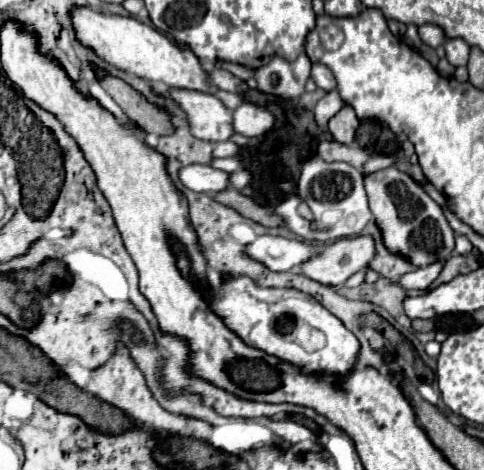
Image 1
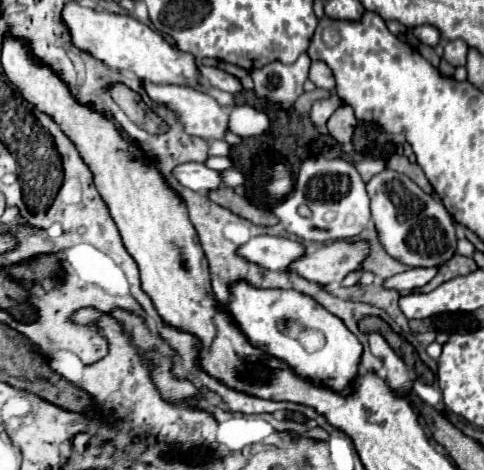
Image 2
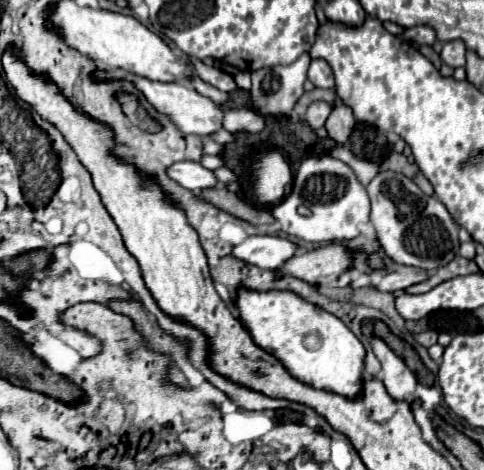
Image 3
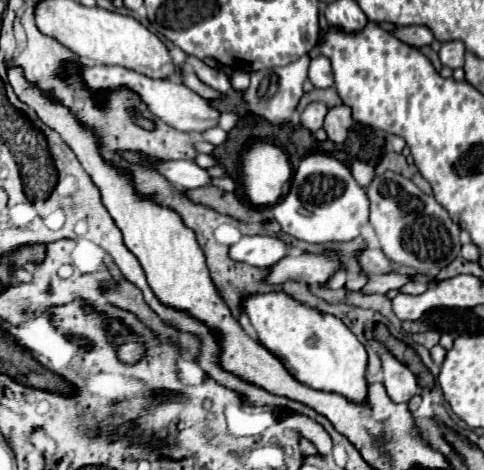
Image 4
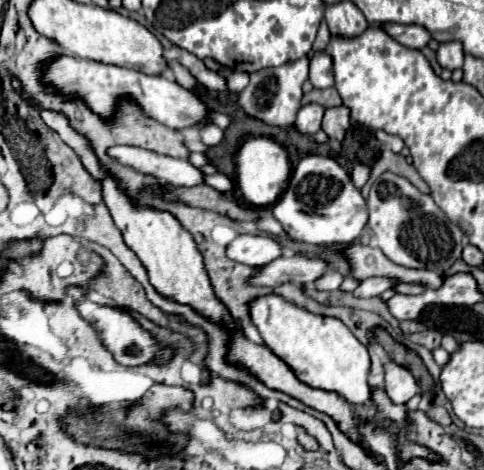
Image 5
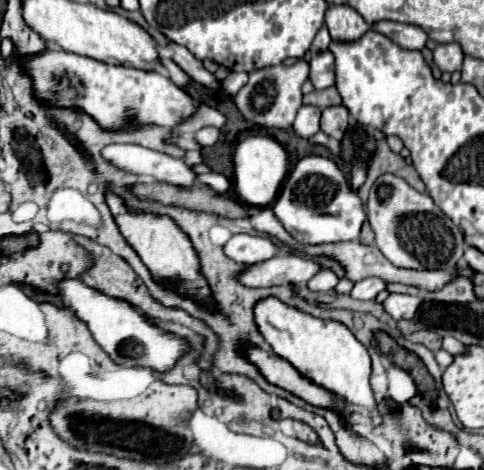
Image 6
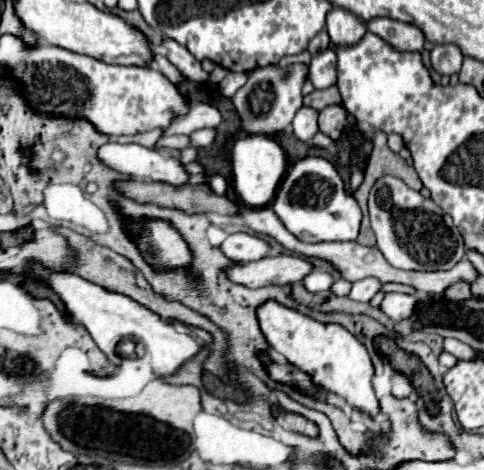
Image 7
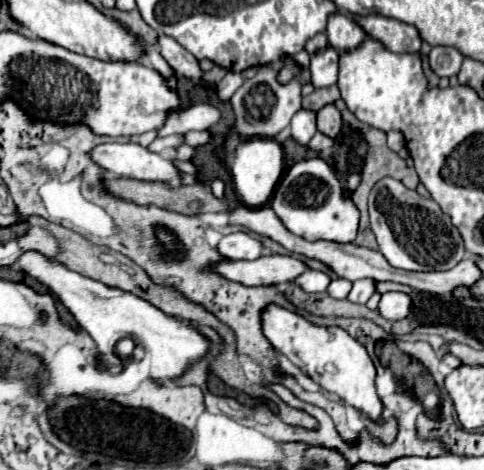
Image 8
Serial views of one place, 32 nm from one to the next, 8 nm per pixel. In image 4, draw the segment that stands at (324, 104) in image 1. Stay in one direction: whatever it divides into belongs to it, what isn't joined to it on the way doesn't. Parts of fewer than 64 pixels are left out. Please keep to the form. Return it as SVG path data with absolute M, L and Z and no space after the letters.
M312 102L304 108L304 112L300 114L300 126L306 128L308 132L316 132L318 128L322 128L322 122L324 122L324 116L326 116L328 108L320 102Z

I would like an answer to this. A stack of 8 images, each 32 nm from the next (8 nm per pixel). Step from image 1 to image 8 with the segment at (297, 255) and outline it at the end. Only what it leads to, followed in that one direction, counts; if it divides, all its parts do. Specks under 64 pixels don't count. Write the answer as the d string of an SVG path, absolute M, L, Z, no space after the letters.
M236 232L236 234L228 234L218 242L218 252L226 258L226 260L256 260L262 254L266 254L264 246L254 240L252 236L248 236L246 232Z

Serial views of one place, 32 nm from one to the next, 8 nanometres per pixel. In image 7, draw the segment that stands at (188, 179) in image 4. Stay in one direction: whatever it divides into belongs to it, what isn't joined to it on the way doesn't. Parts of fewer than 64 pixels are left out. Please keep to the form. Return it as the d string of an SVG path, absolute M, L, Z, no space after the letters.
M104 144L98 148L98 160L114 172L136 180L156 180L172 186L186 184L188 180L178 158L166 158L140 144Z

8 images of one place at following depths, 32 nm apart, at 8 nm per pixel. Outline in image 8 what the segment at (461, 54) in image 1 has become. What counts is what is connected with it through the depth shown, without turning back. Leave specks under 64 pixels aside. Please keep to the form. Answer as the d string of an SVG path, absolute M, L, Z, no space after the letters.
M434 46L430 52L430 68L440 78L444 78L444 76L450 78L450 76L458 74L462 60L464 60L464 56L452 46Z

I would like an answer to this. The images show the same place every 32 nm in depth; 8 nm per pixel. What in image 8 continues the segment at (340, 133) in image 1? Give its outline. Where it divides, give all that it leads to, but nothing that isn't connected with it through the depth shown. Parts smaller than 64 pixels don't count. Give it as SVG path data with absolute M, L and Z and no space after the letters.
M326 104L324 108L320 108L316 112L316 126L322 134L330 136L330 138L336 138L340 128L342 128L342 116L340 116L340 110L334 106L334 104Z

